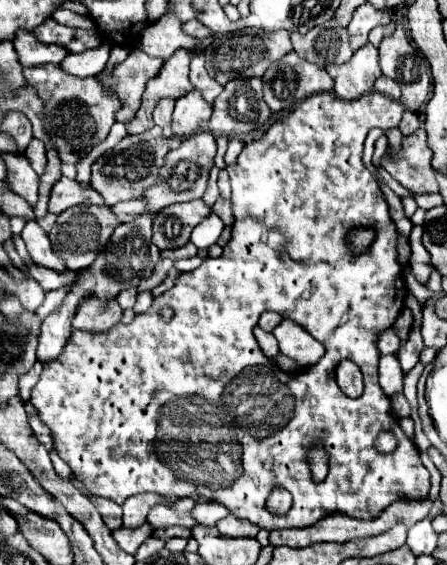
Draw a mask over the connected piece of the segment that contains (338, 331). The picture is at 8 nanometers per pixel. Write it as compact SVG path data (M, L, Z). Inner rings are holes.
M371 91L369 95L363 95L355 101L343 101L339 97L335 97L333 93L315 93L315 97L307 97L307 101L299 103L299 107L295 111L291 111L289 115L285 115L283 119L275 121L269 131L259 139L253 141L249 145L245 145L245 149L241 151L239 159L235 165L227 167L231 185L233 185L233 193L231 193L231 205L233 205L233 235L229 239L229 243L223 247L223 255L213 259L207 257L203 259L203 263L187 273L179 273L179 277L175 279L175 285L165 291L161 297L155 297L153 305L137 315L129 325L115 325L111 331L107 333L85 333L85 331L73 331L71 339L67 341L67 345L63 347L63 353L55 359L49 361L47 365L43 365L43 373L37 381L37 385L31 391L31 405L39 411L41 421L51 429L53 439L55 439L55 451L59 453L59 457L71 467L73 475L85 485L85 489L97 497L105 497L111 499L119 505L125 503L127 497L131 495L139 495L145 491L157 491L159 495L177 495L177 497L191 497L191 495L199 495L207 501L217 501L221 505L225 505L229 509L231 515L241 517L241 519L249 519L253 523L257 523L261 529L273 531L273 529L303 529L303 527L311 527L315 525L319 519L331 515L331 513L343 513L349 515L353 519L375 519L379 517L379 513L383 509L387 509L391 503L399 501L399 499L425 499L429 495L429 471L423 467L421 459L419 459L419 449L415 447L415 443L401 431L399 423L393 419L391 411L391 399L383 393L383 389L377 383L377 365L379 365L379 349L377 349L377 339L379 333L389 329L395 319L399 317L399 313L405 307L405 297L407 297L407 287L405 287L405 279L401 279L403 269L397 261L397 229L389 217L389 207L387 201L373 177L373 173L363 165L361 161L361 153L363 153L363 141L369 133L369 129L373 127L381 127L381 129L391 129L397 127L401 121L405 107L399 101L393 101L377 91ZM349 225L373 225L373 229L377 231L377 239L371 245L371 251L363 257L353 257L347 251L347 243L345 243L345 235L349 231ZM163 307L171 307L175 311L175 317L171 321L163 321L161 319L161 309ZM263 311L275 311L283 317L289 317L291 321L295 321L297 325L305 325L305 329L325 345L327 353L325 357L321 357L321 361L317 365L313 365L307 373L293 373L291 379L287 373L283 373L279 367L273 365L273 361L269 357L263 355L263 351L257 345L257 339L253 335L253 327L259 321L259 315ZM349 359L353 361L361 373L363 373L363 381L365 381L365 391L359 399L351 399L347 397L339 385L335 383L335 369L339 365L339 361ZM253 369L253 371L263 371L263 377L253 381L253 379L241 379L239 383L231 383L233 379L237 379L243 371ZM191 395L199 395L203 399L179 399L179 397L191 397ZM381 431L391 431L397 439L399 439L399 447L389 453L383 455L379 451L375 451L373 441ZM319 437L325 443L325 449L329 451L329 475L323 483L313 483L311 481L311 473L309 473L309 465L305 461L305 451L319 441ZM273 487L283 487L293 495L293 505L285 515L275 515L269 513L263 505L265 499L269 497Z

